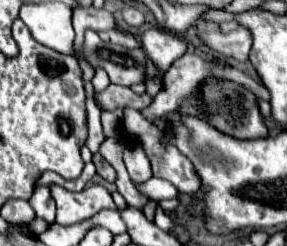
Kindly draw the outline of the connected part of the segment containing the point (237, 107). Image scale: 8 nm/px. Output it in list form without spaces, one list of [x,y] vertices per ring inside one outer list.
[[[205,78],[199,88],[197,88],[197,102],[199,102],[199,110],[205,114],[205,120],[213,126],[219,128],[219,132],[227,132],[227,136],[235,136],[237,140],[255,140],[255,138],[267,138],[267,124],[263,124],[263,116],[259,112],[259,104],[257,104],[257,96],[237,84],[231,82],[227,78]]]

